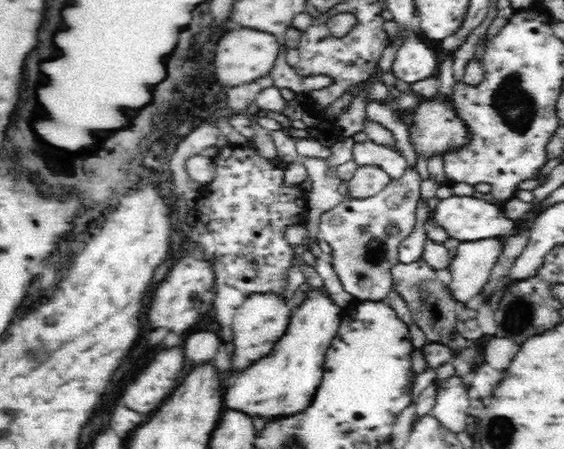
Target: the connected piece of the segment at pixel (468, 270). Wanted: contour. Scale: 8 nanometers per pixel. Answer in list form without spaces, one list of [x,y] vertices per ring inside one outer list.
[[[500,238],[460,242],[449,268],[453,278],[448,284],[448,291],[459,309],[465,308],[469,300],[482,296],[503,248],[504,242]]]

